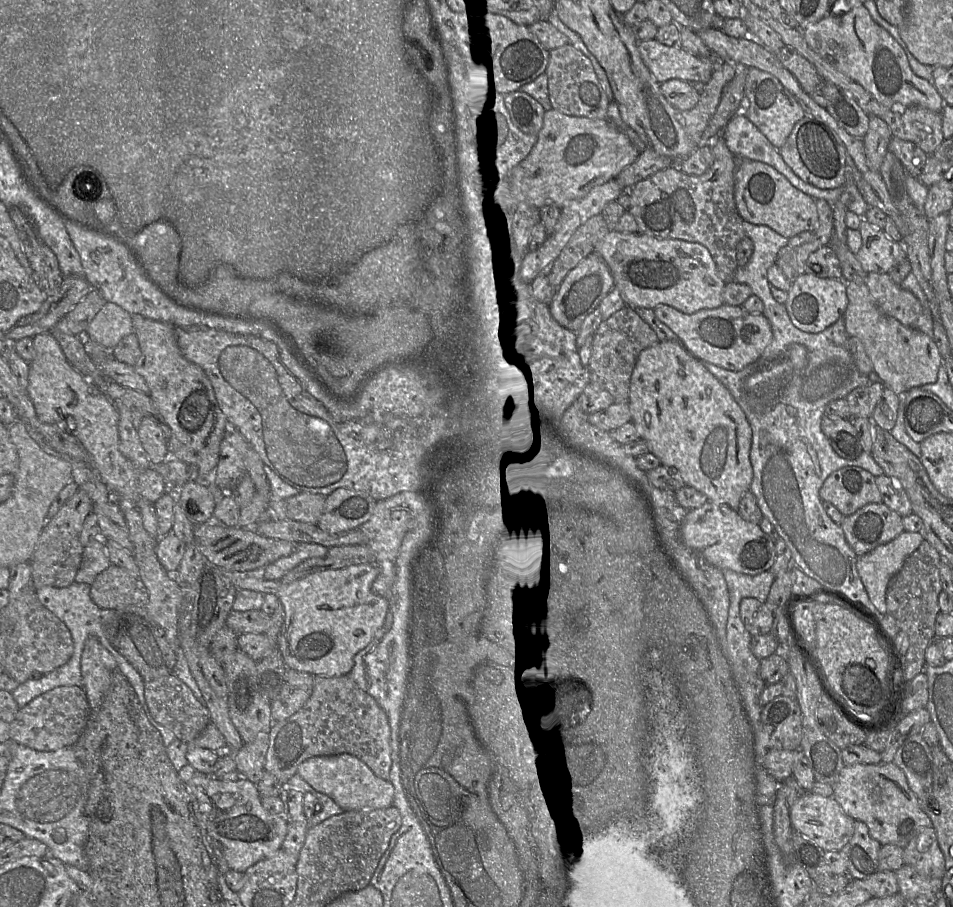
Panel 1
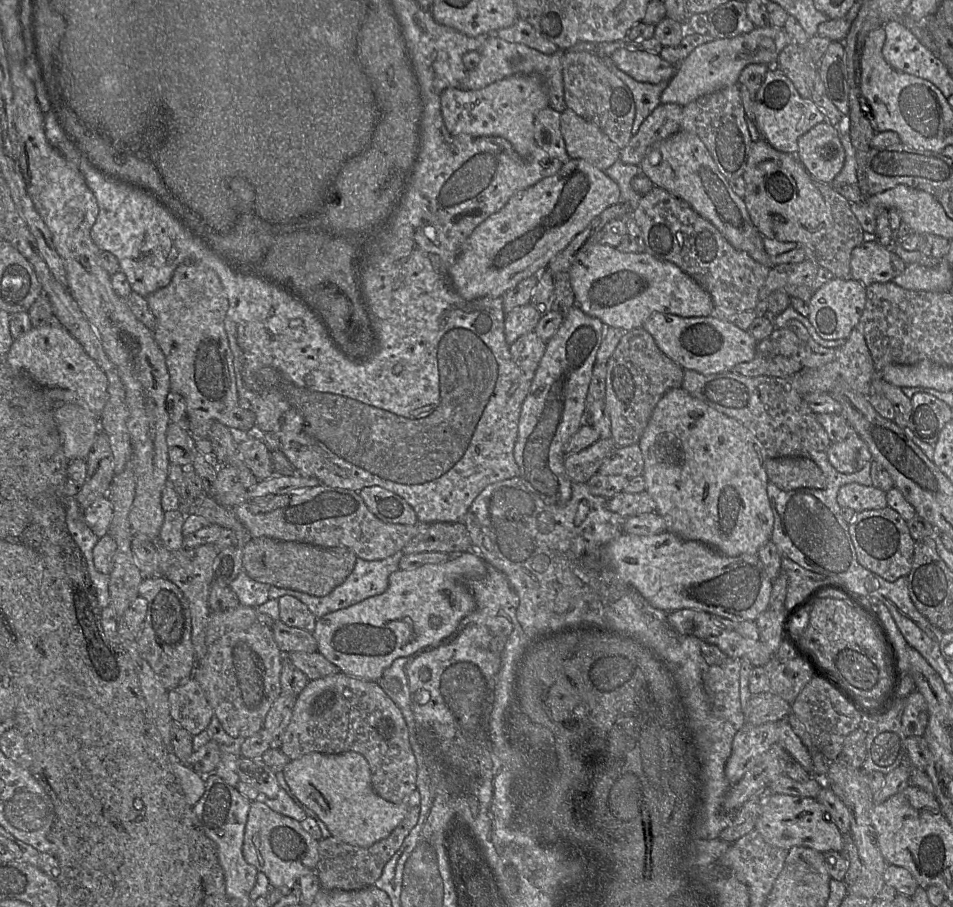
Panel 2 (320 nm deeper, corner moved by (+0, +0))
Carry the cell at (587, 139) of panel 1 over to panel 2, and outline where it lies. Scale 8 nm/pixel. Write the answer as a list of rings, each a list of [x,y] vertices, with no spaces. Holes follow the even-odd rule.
[[[569,159],[563,163],[556,174],[543,178],[533,186],[517,193],[502,209],[490,215],[475,228],[462,245],[450,268],[453,288],[465,300],[502,297],[522,280],[538,275],[542,270],[548,268],[550,261],[565,249],[596,216],[619,202],[618,184],[605,171],[583,159]]]

